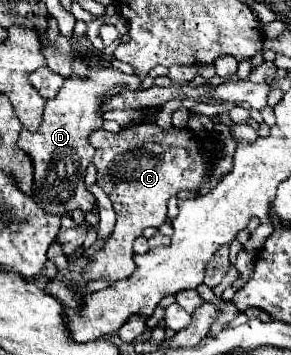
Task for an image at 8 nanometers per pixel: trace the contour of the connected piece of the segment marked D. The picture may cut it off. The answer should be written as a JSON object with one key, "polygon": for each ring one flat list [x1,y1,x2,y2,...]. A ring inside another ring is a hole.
{"polygon":[[90,67,88,79,70,77,64,81,58,95,46,101,46,109,42,115,42,125,36,133,28,129,20,131,18,147,30,157,34,165,34,185,32,185,32,199,50,215,66,215,74,209,90,213,94,207,94,197,84,187,86,167,94,157,94,147,88,141,88,135,102,127,102,101,104,95,114,87,122,85,124,91,134,91,142,85,138,75,126,75,116,67]]}

